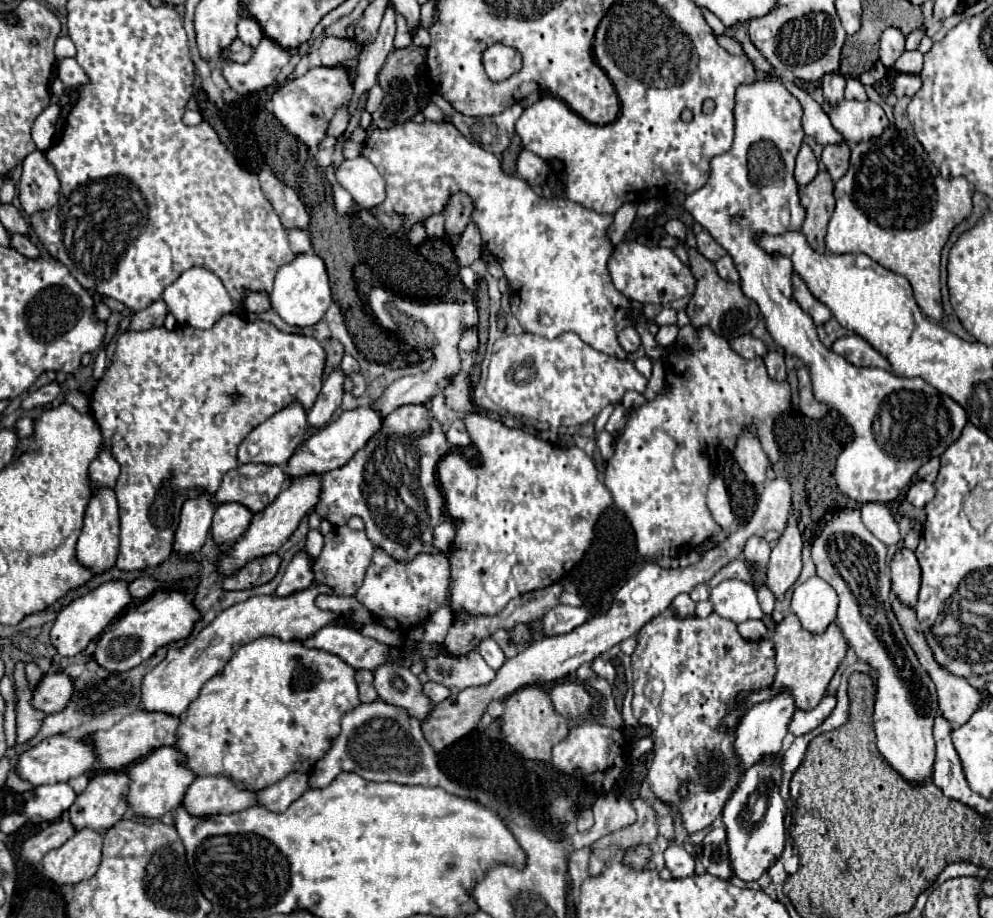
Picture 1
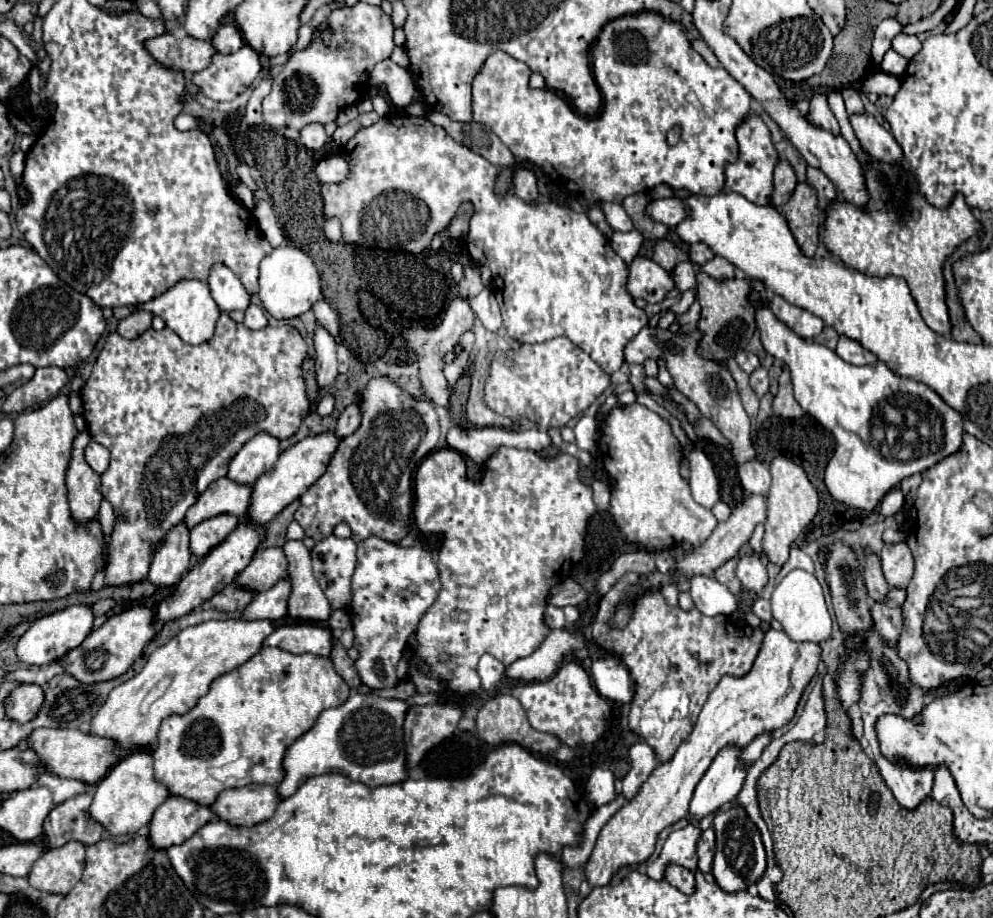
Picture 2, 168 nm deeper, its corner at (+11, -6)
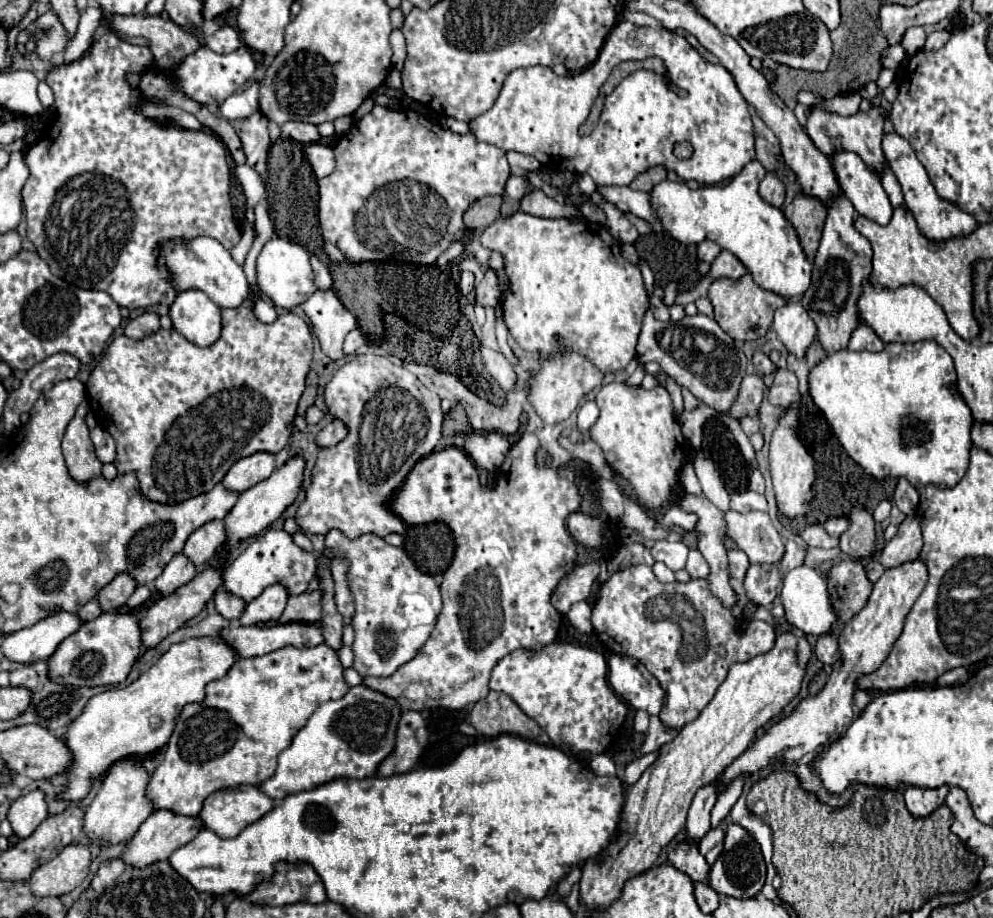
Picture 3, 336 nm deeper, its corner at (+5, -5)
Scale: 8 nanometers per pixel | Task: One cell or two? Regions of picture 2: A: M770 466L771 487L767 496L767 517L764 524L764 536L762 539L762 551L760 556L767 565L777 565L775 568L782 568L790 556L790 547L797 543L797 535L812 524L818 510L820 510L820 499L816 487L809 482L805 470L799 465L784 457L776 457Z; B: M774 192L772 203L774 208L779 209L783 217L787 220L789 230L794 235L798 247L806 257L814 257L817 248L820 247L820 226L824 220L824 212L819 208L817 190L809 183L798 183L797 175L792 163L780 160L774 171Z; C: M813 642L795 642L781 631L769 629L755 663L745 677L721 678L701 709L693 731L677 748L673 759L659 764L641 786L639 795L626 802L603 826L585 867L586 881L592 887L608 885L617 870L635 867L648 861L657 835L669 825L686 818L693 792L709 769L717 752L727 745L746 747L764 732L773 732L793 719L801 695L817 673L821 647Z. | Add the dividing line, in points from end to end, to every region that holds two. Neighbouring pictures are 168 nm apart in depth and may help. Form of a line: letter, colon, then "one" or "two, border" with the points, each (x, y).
A: one
B: two, border (798, 184), (794, 187), (790, 197), (778, 208)
C: one

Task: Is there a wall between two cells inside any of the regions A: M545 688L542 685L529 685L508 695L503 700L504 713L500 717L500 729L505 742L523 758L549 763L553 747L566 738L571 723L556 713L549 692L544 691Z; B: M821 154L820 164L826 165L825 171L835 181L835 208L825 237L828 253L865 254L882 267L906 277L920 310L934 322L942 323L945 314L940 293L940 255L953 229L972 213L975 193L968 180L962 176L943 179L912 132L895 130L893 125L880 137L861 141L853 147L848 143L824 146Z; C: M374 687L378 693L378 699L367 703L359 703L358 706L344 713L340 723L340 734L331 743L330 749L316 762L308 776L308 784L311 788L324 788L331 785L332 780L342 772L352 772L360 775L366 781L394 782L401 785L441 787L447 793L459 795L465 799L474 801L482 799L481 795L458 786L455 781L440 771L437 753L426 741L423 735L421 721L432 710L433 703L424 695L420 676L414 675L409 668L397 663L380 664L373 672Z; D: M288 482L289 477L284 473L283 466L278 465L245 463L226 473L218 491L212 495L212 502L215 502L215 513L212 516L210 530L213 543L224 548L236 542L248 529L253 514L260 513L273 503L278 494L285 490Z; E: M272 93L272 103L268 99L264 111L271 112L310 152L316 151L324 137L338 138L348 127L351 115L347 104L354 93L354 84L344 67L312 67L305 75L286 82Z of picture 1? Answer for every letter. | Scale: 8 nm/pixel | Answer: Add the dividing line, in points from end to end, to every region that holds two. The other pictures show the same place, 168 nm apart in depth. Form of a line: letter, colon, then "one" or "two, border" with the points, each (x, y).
A: one
B: two, border (852, 147), (850, 149), (847, 171), (835, 181)
C: two, border (379, 697), (390, 704), (404, 707), (420, 721)
D: two, border (215, 506), (224, 502), (239, 502), (252, 514)
E: two, border (346, 106), (341, 106), (333, 114), (325, 128), (326, 136)

